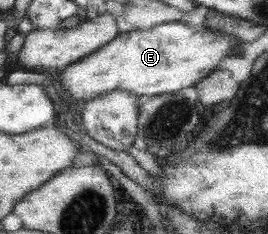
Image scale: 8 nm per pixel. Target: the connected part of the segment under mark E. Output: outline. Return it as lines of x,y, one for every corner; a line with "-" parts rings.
169,22
149,30
135,29
119,33
97,52
70,64
60,72
60,84
77,104
86,104
103,94
123,91
139,96
158,96
178,92
194,84
217,68
217,63
239,45
232,36
221,32
197,32
185,24

